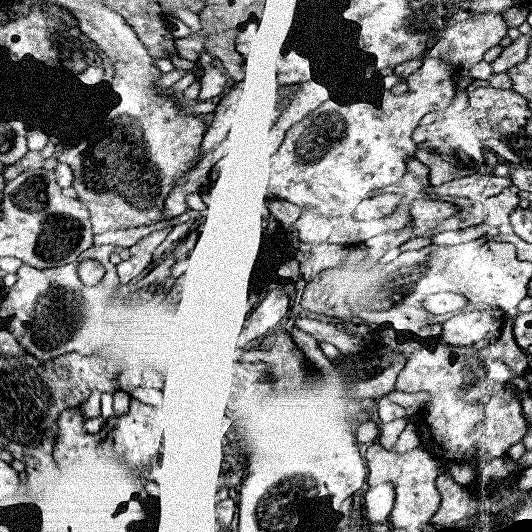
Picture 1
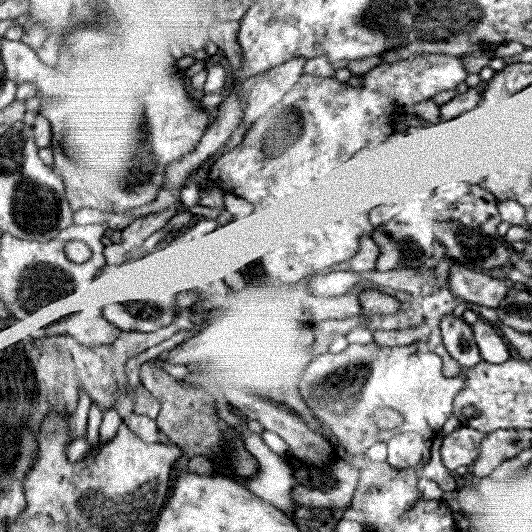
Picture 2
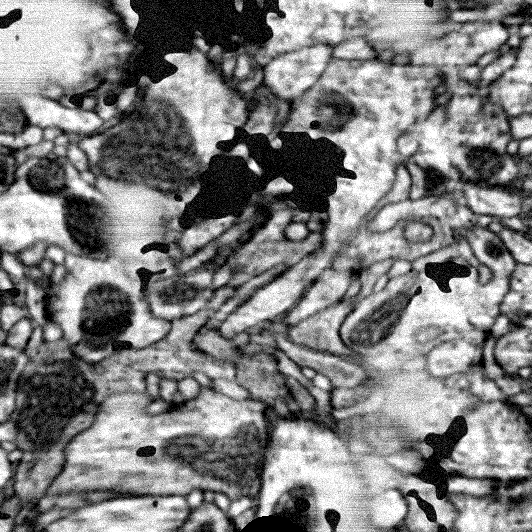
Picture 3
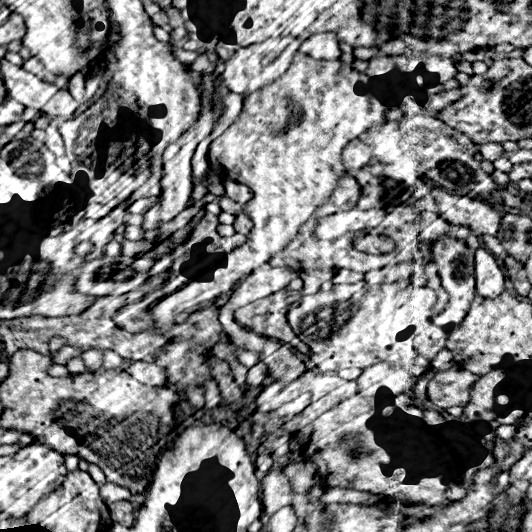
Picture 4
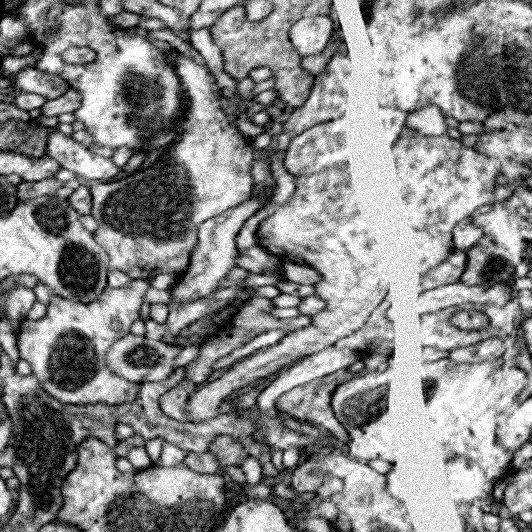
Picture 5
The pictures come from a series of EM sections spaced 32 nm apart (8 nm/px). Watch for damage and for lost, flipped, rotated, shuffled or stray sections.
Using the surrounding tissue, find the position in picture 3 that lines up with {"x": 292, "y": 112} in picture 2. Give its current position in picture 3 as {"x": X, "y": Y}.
{"x": 334, "y": 93}

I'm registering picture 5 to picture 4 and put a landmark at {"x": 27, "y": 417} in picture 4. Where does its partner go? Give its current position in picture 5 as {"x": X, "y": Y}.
{"x": 83, "y": 514}

